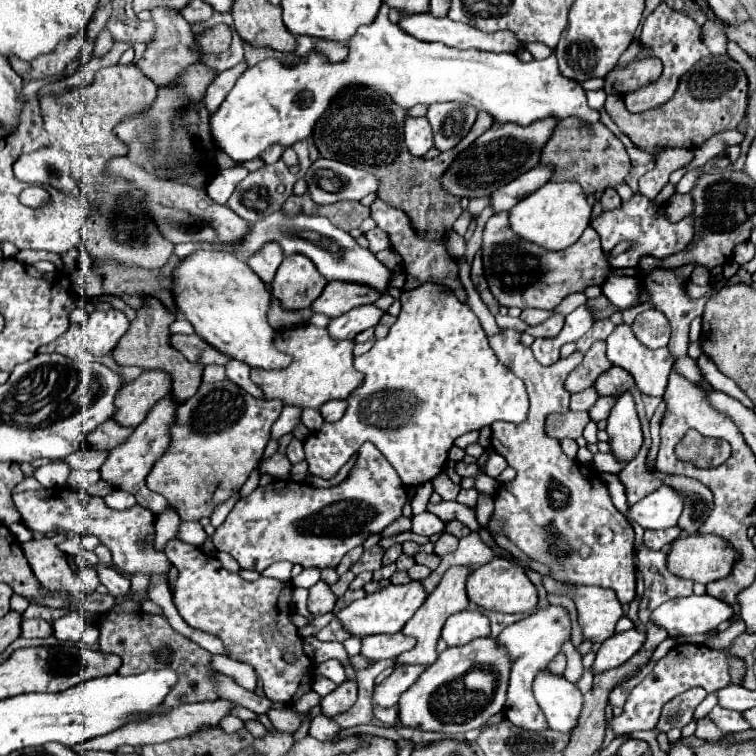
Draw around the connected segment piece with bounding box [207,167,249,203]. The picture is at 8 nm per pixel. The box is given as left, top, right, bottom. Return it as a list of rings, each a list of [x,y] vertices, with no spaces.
[[[233,167],[233,169],[225,169],[219,171],[213,177],[213,183],[209,183],[209,191],[207,195],[217,201],[217,203],[227,203],[227,199],[231,197],[231,193],[235,191],[235,187],[249,175],[249,171],[245,167]]]

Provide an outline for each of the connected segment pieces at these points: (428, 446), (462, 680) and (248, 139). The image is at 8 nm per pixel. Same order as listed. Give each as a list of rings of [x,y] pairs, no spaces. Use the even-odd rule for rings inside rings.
[[[427,283],[427,285],[421,285],[421,287],[417,287],[417,289],[403,291],[403,295],[401,295],[399,301],[401,301],[401,313],[399,313],[397,321],[391,325],[387,337],[381,339],[381,341],[377,341],[377,343],[371,347],[371,351],[367,351],[367,353],[361,355],[361,357],[355,357],[355,361],[353,361],[355,369],[361,371],[361,373],[365,375],[365,379],[363,379],[363,383],[349,395],[349,399],[347,399],[349,407],[347,407],[343,419],[339,419],[337,423],[325,423],[317,433],[309,435],[309,439],[305,439],[305,443],[303,443],[303,445],[305,445],[305,457],[307,457],[307,463],[309,463],[309,473],[315,475],[315,477],[321,477],[321,479],[331,479],[331,477],[335,477],[337,471],[339,471],[339,469],[351,459],[351,455],[359,449],[359,445],[365,443],[365,441],[371,441],[371,443],[375,443],[375,447],[387,457],[387,461],[391,461],[393,469],[399,473],[399,477],[401,477],[401,481],[405,483],[405,487],[417,487],[417,485],[421,485],[421,483],[425,483],[425,481],[435,479],[435,477],[443,471],[443,465],[445,465],[445,461],[447,461],[449,449],[453,447],[453,441],[455,441],[457,437],[461,437],[463,433],[481,431],[483,427],[487,427],[487,425],[491,425],[491,423],[495,423],[495,421],[523,423],[523,421],[527,419],[527,413],[529,413],[529,395],[527,395],[527,391],[525,391],[525,385],[521,383],[521,379],[519,379],[513,371],[509,371],[507,367],[503,367],[503,365],[495,359],[495,353],[493,353],[493,349],[489,347],[487,335],[483,333],[479,319],[475,317],[475,313],[473,313],[465,303],[461,303],[451,291],[447,291],[447,287],[435,285],[435,283],[431,283],[431,285]]]
[[[493,637],[487,639],[475,639],[469,645],[461,647],[447,647],[433,665],[429,665],[419,679],[401,695],[399,699],[399,725],[401,727],[413,727],[421,731],[435,731],[445,735],[461,735],[475,727],[481,727],[491,715],[503,711],[505,707],[505,693],[507,693],[507,681],[509,681],[509,657],[503,649],[497,647],[497,641]],[[473,671],[473,687],[467,685],[467,675]]]
[[[381,7],[377,19],[371,25],[359,27],[349,43],[349,53],[343,61],[331,63],[325,59],[321,51],[311,49],[307,59],[297,59],[295,65],[285,65],[283,61],[269,57],[253,67],[249,67],[235,83],[235,87],[229,91],[217,113],[211,115],[211,133],[215,143],[235,161],[251,161],[259,157],[267,149],[267,145],[279,143],[279,145],[295,145],[297,141],[309,139],[313,135],[315,123],[321,119],[321,115],[331,107],[333,99],[351,89],[351,87],[367,87],[373,91],[381,91],[389,95],[399,107],[411,109],[415,105],[433,105],[433,103],[445,103],[445,101],[457,101],[475,107],[477,111],[489,113],[497,123],[517,123],[517,125],[529,125],[537,119],[567,119],[577,117],[583,123],[591,125],[601,119],[599,111],[591,109],[587,105],[585,91],[581,83],[575,83],[573,79],[567,79],[561,75],[555,55],[543,59],[543,61],[531,61],[523,63],[515,53],[495,53],[495,51],[481,51],[481,49],[451,49],[443,43],[427,43],[411,37],[409,33],[401,31],[399,25],[393,25],[387,19],[389,7]]]

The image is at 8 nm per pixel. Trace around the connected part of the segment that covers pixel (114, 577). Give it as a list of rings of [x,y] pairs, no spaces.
[[[97,569],[101,583],[113,597],[125,597],[131,591],[131,581],[117,573],[115,569]]]

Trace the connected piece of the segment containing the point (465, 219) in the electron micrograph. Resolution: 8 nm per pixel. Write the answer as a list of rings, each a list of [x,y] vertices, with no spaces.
[[[464,211],[459,218],[453,224],[452,229],[459,235],[464,236],[465,231],[468,230],[469,225],[472,221],[472,215],[468,211]]]

